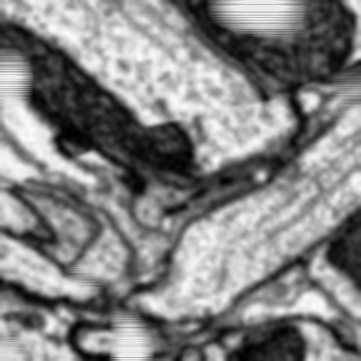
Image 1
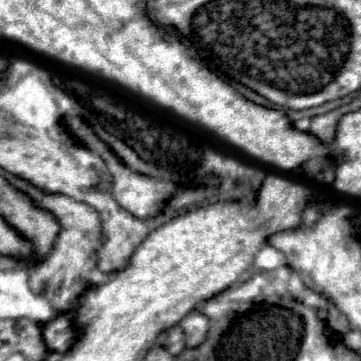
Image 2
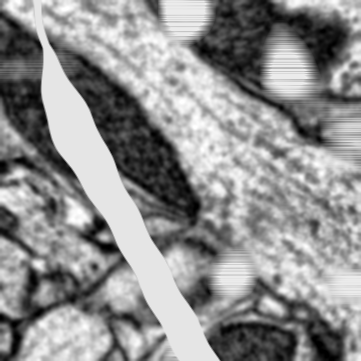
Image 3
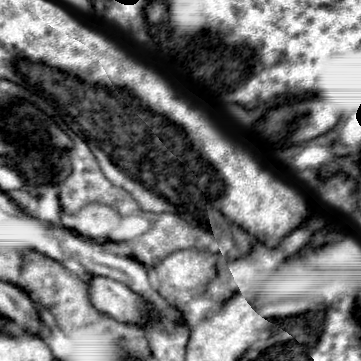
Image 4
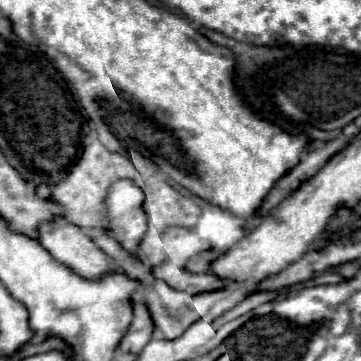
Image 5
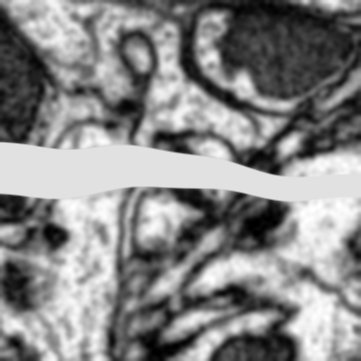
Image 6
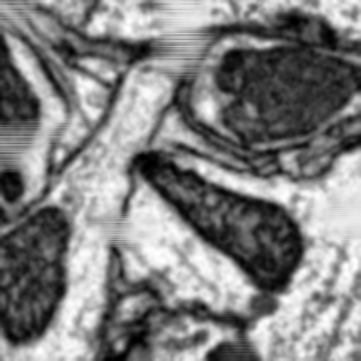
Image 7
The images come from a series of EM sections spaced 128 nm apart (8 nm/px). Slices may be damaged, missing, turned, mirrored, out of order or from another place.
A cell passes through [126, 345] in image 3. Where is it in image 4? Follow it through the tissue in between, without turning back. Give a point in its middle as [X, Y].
[112, 299]

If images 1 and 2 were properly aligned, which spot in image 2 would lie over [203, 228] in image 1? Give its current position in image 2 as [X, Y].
[195, 222]

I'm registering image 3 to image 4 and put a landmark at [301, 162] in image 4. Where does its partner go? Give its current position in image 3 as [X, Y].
[318, 147]

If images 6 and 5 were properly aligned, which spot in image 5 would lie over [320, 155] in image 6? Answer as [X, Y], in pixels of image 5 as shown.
[343, 190]

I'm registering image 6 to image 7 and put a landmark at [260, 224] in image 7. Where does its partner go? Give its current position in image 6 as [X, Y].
[259, 211]

